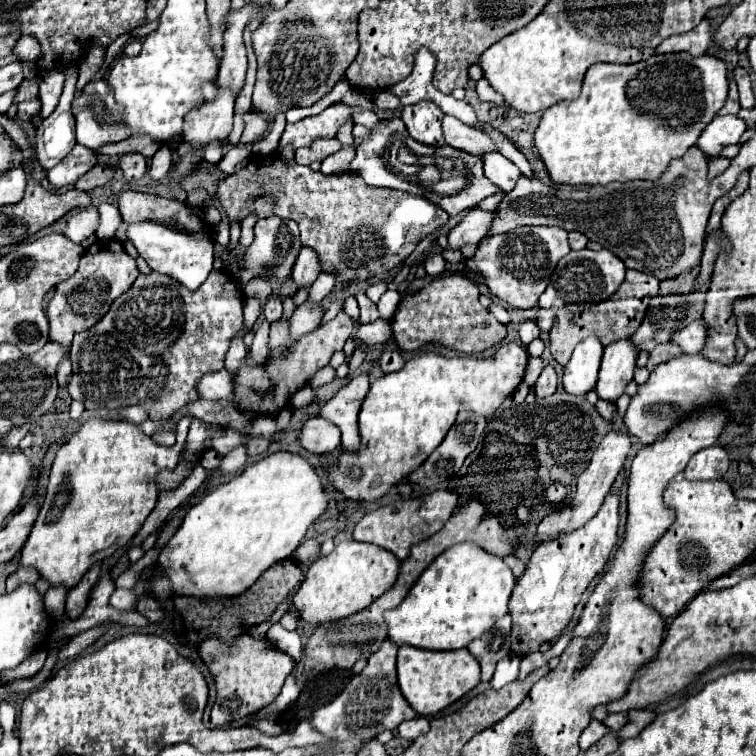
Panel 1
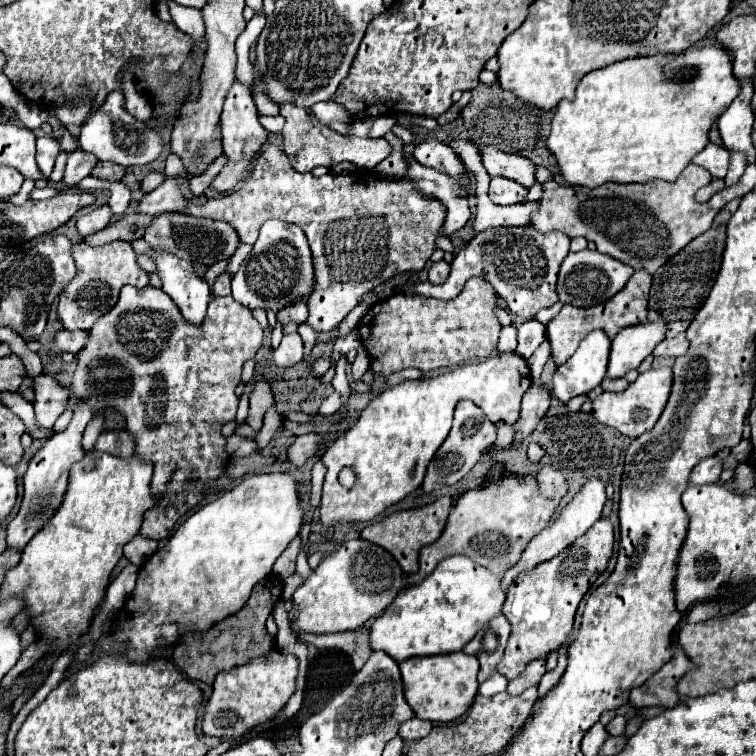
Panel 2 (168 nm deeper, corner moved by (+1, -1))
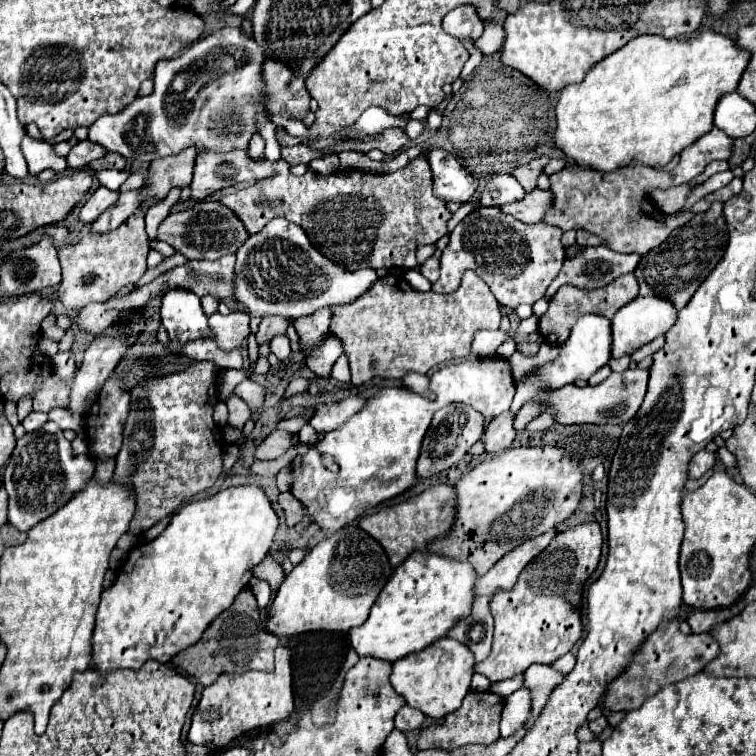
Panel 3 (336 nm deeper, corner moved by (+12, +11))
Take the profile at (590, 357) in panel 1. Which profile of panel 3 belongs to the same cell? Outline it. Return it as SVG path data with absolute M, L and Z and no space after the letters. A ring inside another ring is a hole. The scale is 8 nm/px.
M598 314L580 316L580 320L572 328L570 338L560 346L560 356L552 364L546 364L544 368L528 374L516 386L516 396L510 406L512 416L518 414L520 406L524 406L534 398L544 396L544 392L550 392L552 388L562 388L564 384L572 384L574 380L588 380L596 370L606 366L610 358L612 358L612 322Z

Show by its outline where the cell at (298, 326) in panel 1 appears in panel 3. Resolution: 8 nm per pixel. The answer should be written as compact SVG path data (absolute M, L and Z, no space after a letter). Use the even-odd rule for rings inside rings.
M278 336L270 342L270 348L274 352L274 356L280 360L280 362L288 362L288 356L290 356L290 342L286 336Z

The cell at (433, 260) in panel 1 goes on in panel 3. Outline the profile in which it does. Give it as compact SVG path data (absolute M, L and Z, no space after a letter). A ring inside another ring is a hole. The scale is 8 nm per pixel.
M432 256L432 258L428 258L422 266L420 266L420 272L424 274L424 278L428 278L432 284L438 280L438 268L440 268L440 264L438 264L438 260Z

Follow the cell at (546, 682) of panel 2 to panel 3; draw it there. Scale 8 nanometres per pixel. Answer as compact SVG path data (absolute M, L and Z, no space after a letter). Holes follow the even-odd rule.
M524 688L506 696L500 720L502 738L512 736L518 728L522 728L524 722L528 722L528 712L530 712L530 696L528 692L524 692Z

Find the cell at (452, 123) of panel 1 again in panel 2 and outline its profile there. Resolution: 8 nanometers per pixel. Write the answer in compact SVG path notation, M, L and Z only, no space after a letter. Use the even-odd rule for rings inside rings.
M481 144L479 152L489 176L507 176L511 180L519 180L525 188L535 184L535 164L529 158L503 152L497 144Z

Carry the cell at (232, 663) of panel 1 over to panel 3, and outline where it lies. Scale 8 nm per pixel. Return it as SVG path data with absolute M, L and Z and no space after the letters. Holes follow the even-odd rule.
M278 646L276 648L276 672L246 672L244 676L220 676L220 680L216 684L204 688L202 700L192 716L188 740L192 744L202 744L208 748L224 748L244 732L286 720L292 714L292 710L294 710L294 694L292 694L290 652L284 646Z

